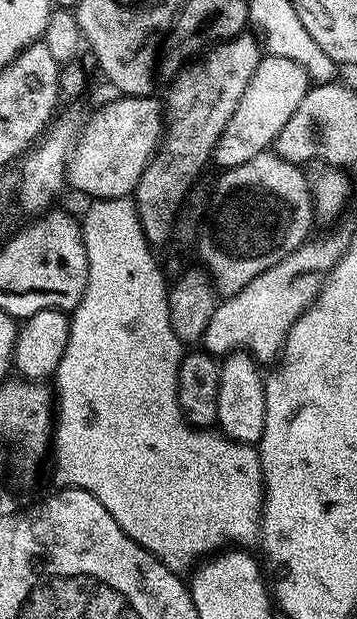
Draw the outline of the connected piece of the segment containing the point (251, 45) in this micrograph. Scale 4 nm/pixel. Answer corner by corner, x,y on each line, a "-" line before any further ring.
243,31
237,37
229,37
227,41
219,41
207,48
201,56
187,64
191,64
187,69
186,66
179,68
169,82
170,90
164,96
164,136
154,158
148,167
144,167
144,175
140,175
140,183
132,194
140,223
144,227
144,235
150,240
151,246
165,246
169,242
174,220
183,212
184,202
201,178
198,176
202,168
211,164
216,143
224,127
228,127
228,119
232,119
232,111
236,111
236,103
240,103
240,95
244,95
244,87
248,87
248,79
252,79
252,71
256,71
263,56
264,50
259,38
253,32

